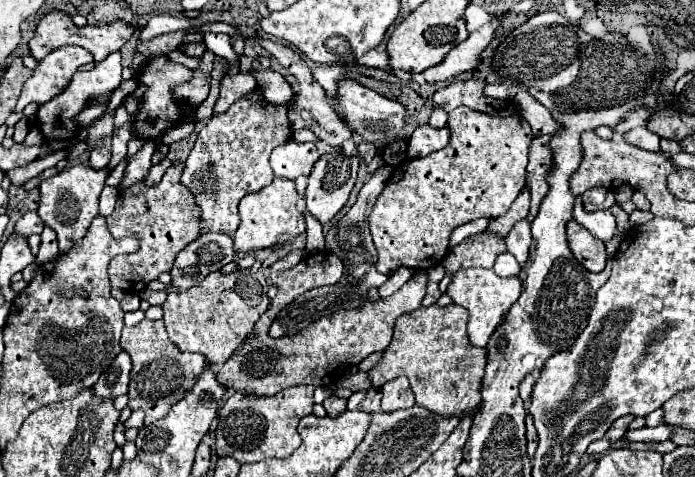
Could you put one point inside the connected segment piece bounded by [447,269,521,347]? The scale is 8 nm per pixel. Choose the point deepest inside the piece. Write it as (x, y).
(488, 297)

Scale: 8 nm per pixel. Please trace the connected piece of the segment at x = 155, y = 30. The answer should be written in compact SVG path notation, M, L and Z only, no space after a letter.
M155 15L149 19L145 29L139 33L139 39L153 39L157 35L169 33L169 31L179 31L179 29L195 29L193 23L187 21L187 17L173 17L173 15Z

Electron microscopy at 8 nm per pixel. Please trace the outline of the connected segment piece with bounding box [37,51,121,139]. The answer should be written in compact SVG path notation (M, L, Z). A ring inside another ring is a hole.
M119 51L111 53L105 61L95 63L93 71L77 71L73 75L71 83L67 85L67 89L59 97L55 97L53 101L39 107L37 119L39 119L39 127L41 127L43 135L47 139L71 139L79 129L79 125L75 123L75 115L89 105L89 99L103 95L103 93L111 91L113 87L119 87L119 83L121 83L121 53Z

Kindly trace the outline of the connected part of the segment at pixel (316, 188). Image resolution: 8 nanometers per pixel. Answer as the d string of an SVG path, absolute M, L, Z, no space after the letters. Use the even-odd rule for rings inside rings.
M331 151L321 155L321 159L315 163L311 175L309 175L309 185L305 189L305 201L307 201L307 209L313 213L313 217L321 223L327 223L329 219L333 219L339 209L347 203L349 193L355 185L357 179L357 169L359 169L359 157L357 155L345 155L343 151Z

